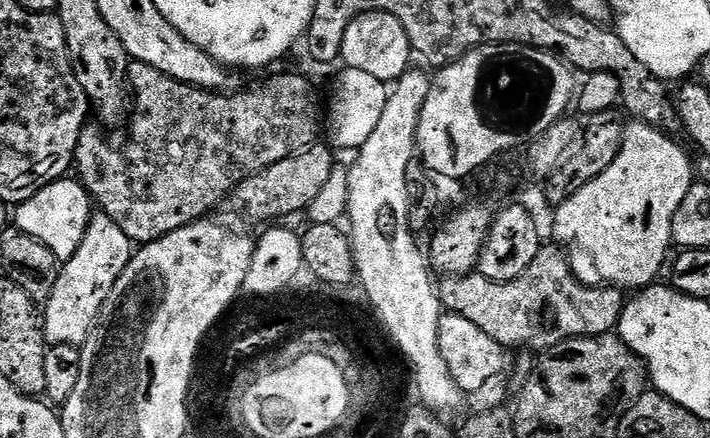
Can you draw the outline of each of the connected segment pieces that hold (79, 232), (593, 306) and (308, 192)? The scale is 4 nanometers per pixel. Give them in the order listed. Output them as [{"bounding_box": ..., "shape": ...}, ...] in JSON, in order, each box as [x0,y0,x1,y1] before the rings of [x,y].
[{"bounding_box":[14,179,94,262],"shape":[[[68,179],[55,180],[53,184],[38,190],[29,200],[23,200],[14,208],[15,228],[30,234],[30,238],[38,238],[38,242],[42,242],[42,246],[50,249],[61,262],[70,259],[78,250],[94,211],[94,201],[84,185],[79,179]]]},{"bounding_box":[438,247,626,350],"shape":[[[540,247],[538,258],[534,258],[534,262],[526,266],[524,273],[509,284],[490,282],[490,278],[480,275],[476,270],[469,272],[467,276],[443,277],[438,284],[441,305],[448,312],[474,322],[478,330],[490,334],[490,338],[494,338],[494,342],[498,342],[505,350],[524,348],[527,344],[543,349],[545,346],[559,344],[562,338],[609,335],[620,323],[620,315],[626,303],[625,293],[611,286],[580,283],[572,273],[572,265],[569,264],[567,255],[559,247],[551,247]]]},{"bounding_box":[230,142,338,222],"shape":[[[317,142],[301,151],[293,152],[292,155],[282,158],[282,162],[274,162],[274,166],[266,166],[266,170],[262,170],[258,174],[254,174],[250,178],[246,178],[231,193],[230,204],[236,208],[248,208],[248,216],[252,220],[272,220],[268,222],[276,222],[279,216],[292,216],[295,212],[303,213],[314,202],[318,194],[322,192],[322,188],[326,186],[326,182],[330,179],[332,169],[338,164],[338,160],[332,157],[333,149],[327,143]]]}]

